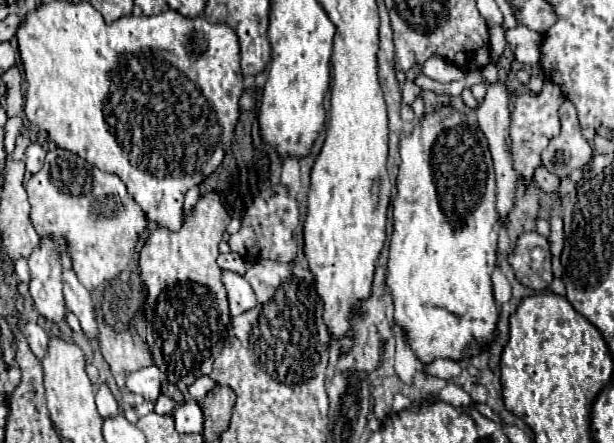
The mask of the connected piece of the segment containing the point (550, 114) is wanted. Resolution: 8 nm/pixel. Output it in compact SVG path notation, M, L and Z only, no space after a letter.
M546 82L540 94L516 94L514 100L514 110L510 114L510 154L512 154L512 166L516 168L516 176L518 176L518 186L530 186L534 180L534 172L536 168L542 164L540 162L540 154L542 150L548 146L548 142L558 136L560 132L560 122L558 122L558 108L564 102L564 96L560 92L560 88L554 82Z

